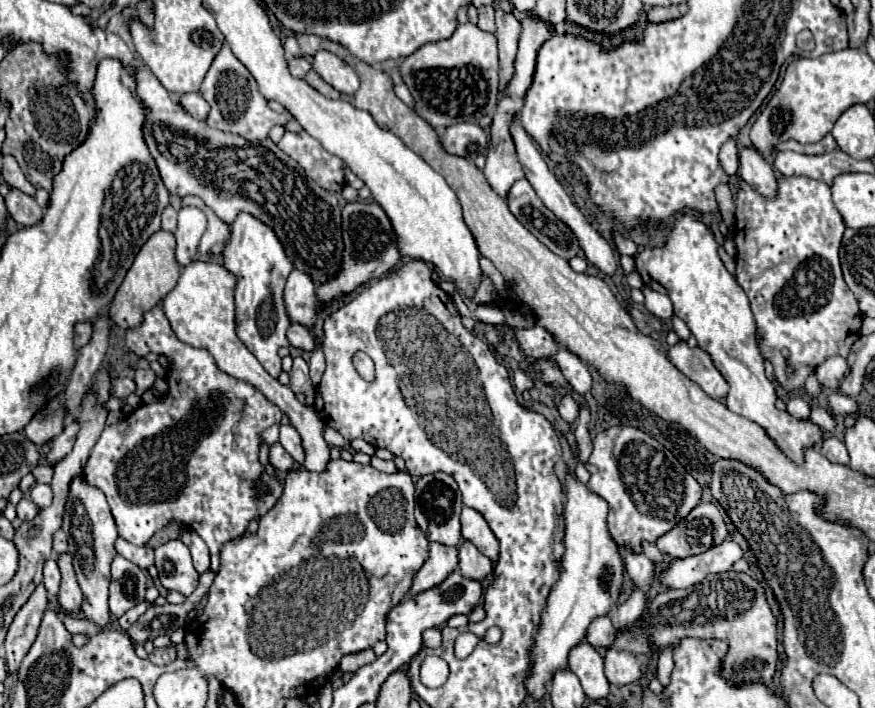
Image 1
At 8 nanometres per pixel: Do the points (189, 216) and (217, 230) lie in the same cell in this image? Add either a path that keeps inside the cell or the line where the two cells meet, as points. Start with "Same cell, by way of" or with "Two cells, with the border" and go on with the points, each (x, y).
Two cells, with the border (180, 204), (200, 208), (207, 218), (207, 228), (200, 240), (198, 252)

